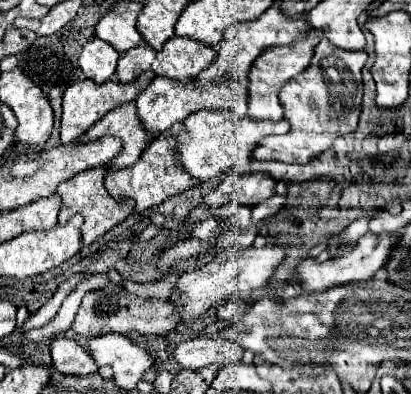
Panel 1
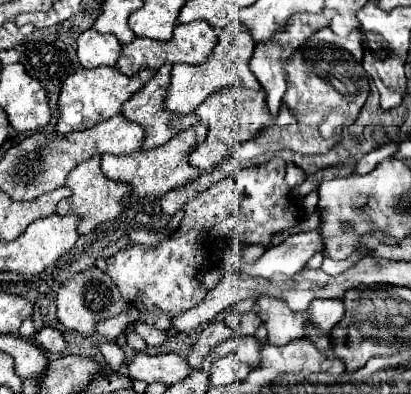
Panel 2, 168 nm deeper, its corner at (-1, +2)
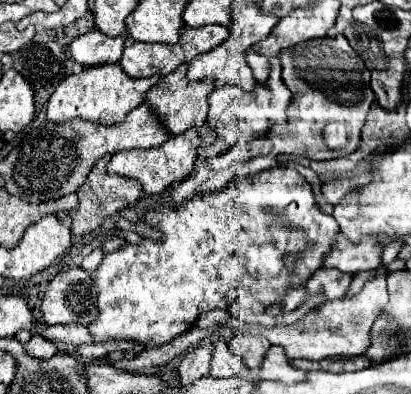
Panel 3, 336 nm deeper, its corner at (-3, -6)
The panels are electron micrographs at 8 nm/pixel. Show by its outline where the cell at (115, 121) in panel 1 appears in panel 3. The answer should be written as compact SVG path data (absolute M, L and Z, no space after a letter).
M180 64L168 76L162 76L158 84L154 84L148 94L146 102L154 108L154 112L164 120L170 134L180 134L192 126L202 126L206 122L208 112L208 94L214 90L214 80L188 80L186 76L188 64Z

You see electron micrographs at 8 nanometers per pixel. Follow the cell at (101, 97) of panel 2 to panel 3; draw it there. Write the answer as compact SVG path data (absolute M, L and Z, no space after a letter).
M102 64L102 66L86 66L80 74L66 76L54 94L48 100L48 120L64 122L70 118L84 118L100 124L118 124L132 112L138 104L144 102L146 92L160 80L160 76L138 78L132 80L118 64Z

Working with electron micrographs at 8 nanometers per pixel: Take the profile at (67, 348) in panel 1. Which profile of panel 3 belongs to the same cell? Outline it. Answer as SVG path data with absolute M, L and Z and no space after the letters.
M32 336L26 344L24 344L28 356L32 358L52 358L56 354L56 346L54 342L42 338L42 336Z

